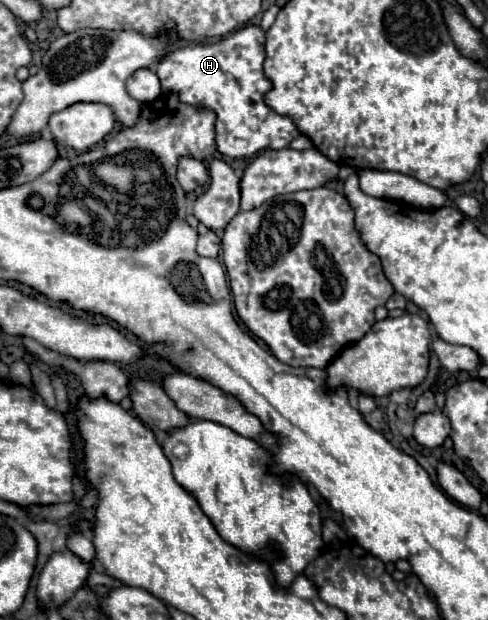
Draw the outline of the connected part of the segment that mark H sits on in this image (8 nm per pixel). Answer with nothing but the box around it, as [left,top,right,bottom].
[158,26,300,158]

